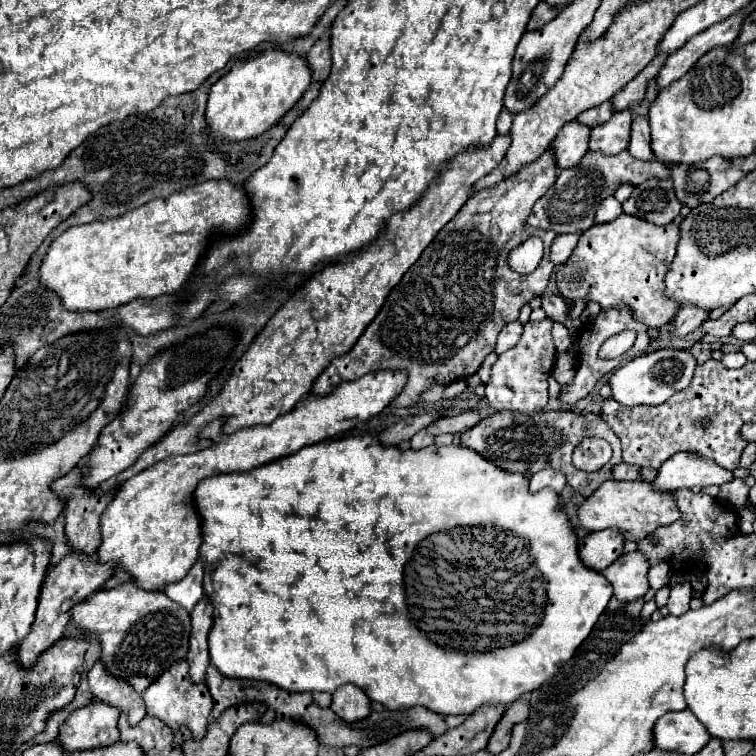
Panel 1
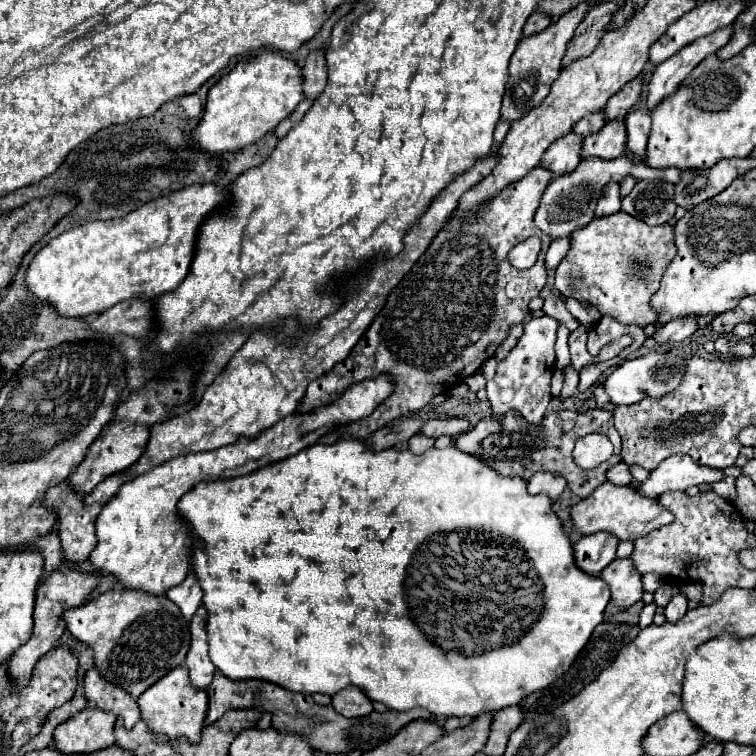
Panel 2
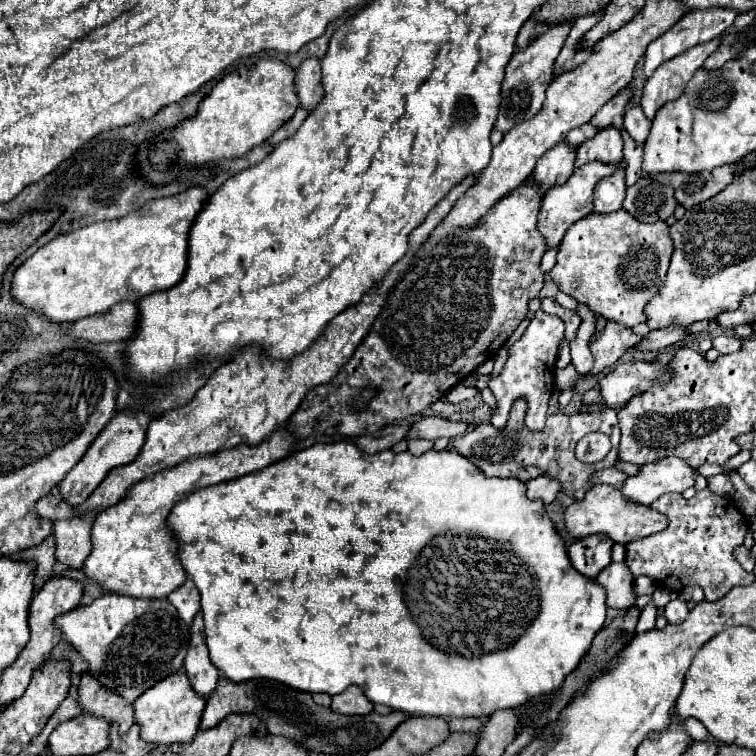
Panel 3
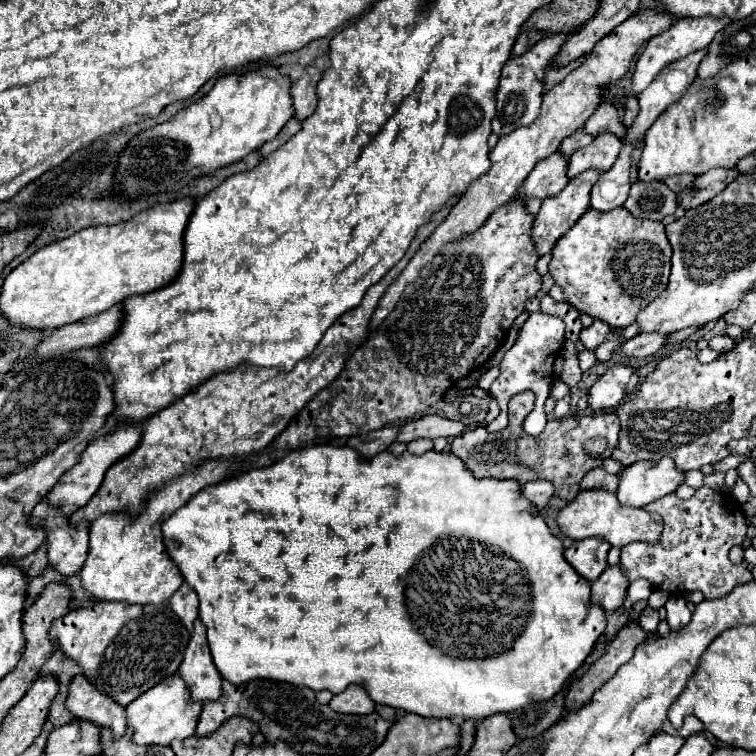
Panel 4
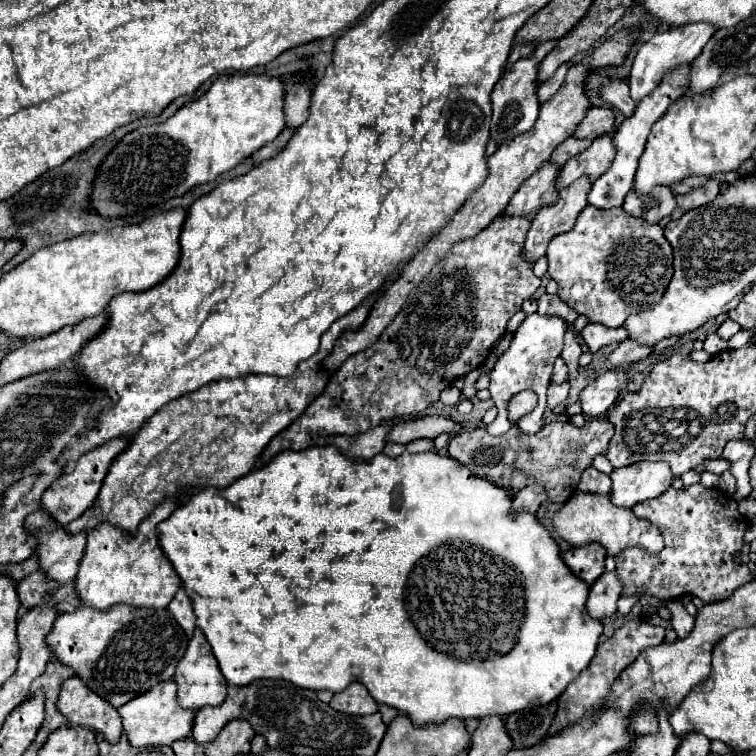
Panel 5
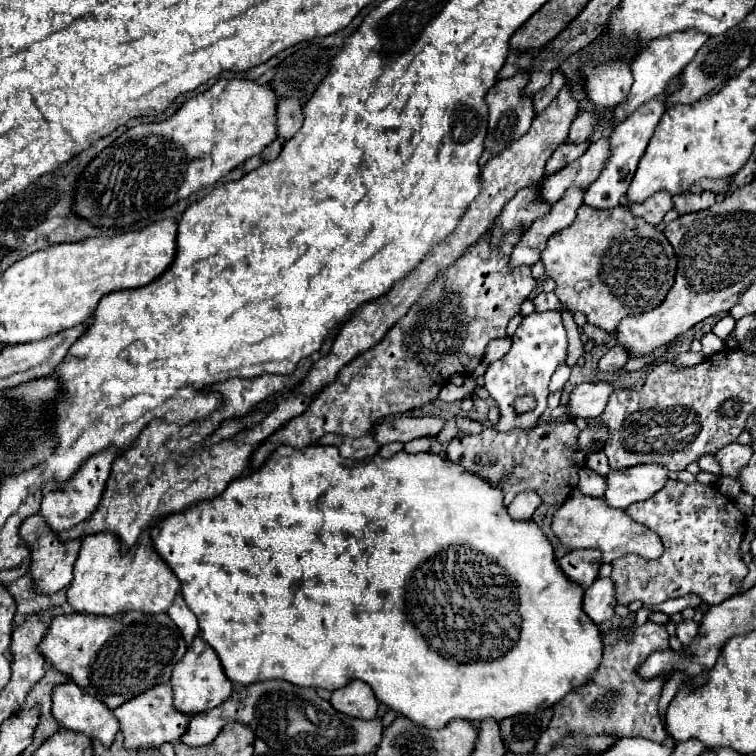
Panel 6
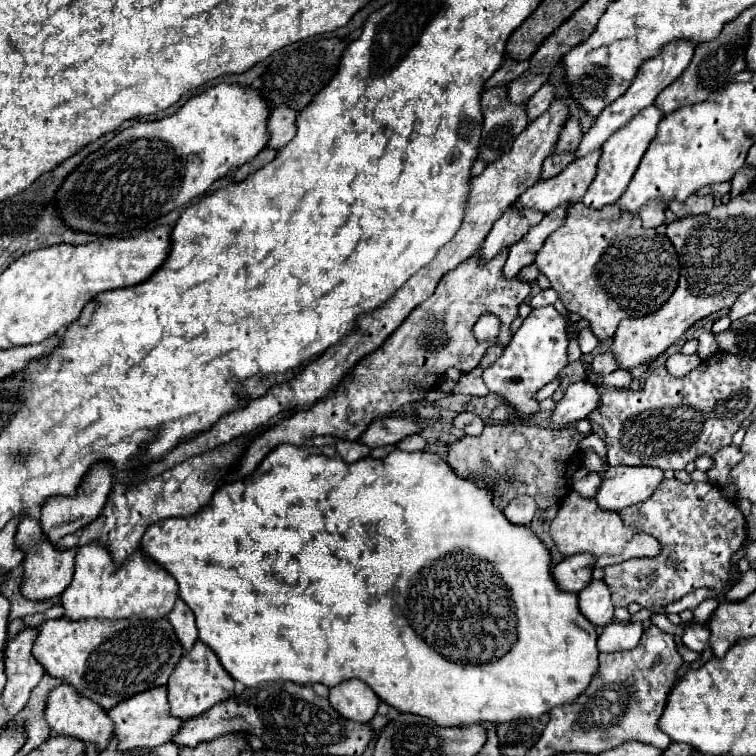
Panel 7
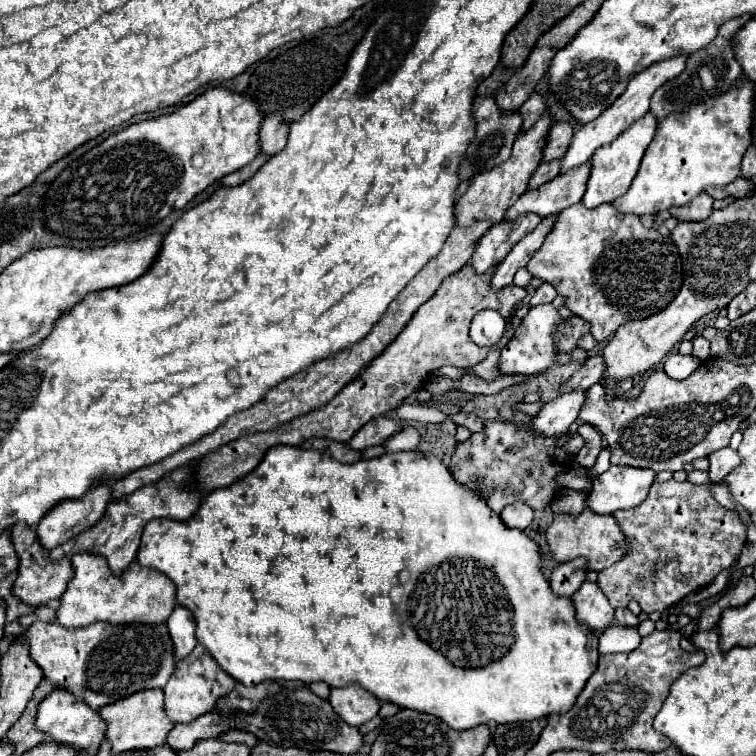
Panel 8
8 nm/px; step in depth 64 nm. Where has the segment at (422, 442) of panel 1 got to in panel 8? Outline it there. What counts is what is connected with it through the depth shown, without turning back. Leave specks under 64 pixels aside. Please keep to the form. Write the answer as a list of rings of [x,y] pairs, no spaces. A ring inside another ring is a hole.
[[[406,426],[402,432],[394,434],[388,442],[386,442],[386,450],[388,452],[400,452],[400,450],[416,450],[420,442],[420,434],[416,428]]]

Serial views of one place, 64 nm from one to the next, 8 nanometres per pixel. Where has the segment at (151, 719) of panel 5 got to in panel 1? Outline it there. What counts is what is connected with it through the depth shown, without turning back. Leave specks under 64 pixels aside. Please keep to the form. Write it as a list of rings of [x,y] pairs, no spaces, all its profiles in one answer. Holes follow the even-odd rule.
[[[178,660],[176,664],[172,664],[172,668],[166,668],[164,676],[160,676],[160,680],[154,680],[146,688],[144,702],[146,702],[148,714],[162,720],[172,730],[178,730],[180,726],[188,726],[192,730],[194,740],[200,740],[206,734],[208,718],[212,714],[212,696],[208,692],[206,682],[196,684],[190,680],[186,660]]]

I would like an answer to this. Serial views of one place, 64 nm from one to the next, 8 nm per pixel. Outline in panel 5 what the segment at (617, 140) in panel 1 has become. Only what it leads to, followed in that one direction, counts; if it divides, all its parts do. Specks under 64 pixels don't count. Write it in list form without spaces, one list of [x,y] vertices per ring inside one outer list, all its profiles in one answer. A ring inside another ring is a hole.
[[[604,134],[604,136],[596,138],[590,144],[590,148],[572,156],[564,164],[564,168],[558,176],[558,182],[556,182],[558,188],[562,190],[562,188],[570,186],[580,176],[588,176],[592,180],[600,178],[610,168],[614,156],[616,156],[616,146],[612,144],[612,134]]]

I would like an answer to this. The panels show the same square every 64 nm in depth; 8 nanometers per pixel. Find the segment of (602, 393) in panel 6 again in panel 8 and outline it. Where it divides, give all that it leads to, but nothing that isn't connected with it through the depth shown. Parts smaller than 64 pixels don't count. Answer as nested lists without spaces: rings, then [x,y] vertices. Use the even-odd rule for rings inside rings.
[[[576,388],[576,392],[562,394],[560,398],[548,402],[542,408],[542,412],[530,424],[530,430],[546,434],[546,436],[568,432],[570,424],[574,424],[578,420],[584,400],[586,400],[586,390],[582,390],[582,388]]]

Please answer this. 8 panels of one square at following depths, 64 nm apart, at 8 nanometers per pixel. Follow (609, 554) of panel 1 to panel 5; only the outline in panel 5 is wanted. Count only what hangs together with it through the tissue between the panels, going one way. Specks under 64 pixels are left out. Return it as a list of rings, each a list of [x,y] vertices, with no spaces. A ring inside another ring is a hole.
[[[586,544],[584,548],[570,548],[562,554],[568,568],[586,584],[592,584],[604,572],[606,552],[600,544]]]

